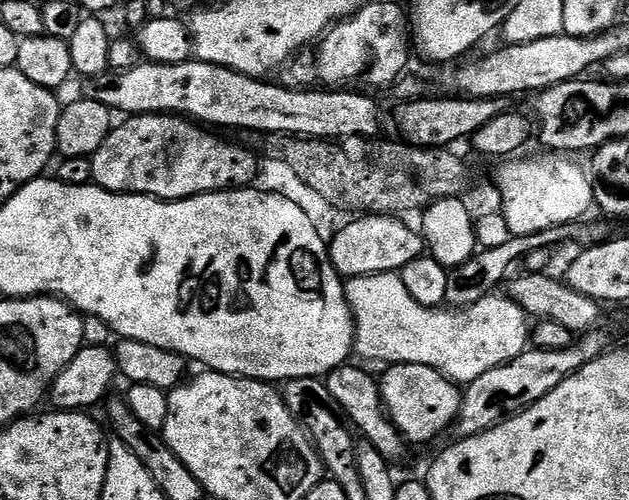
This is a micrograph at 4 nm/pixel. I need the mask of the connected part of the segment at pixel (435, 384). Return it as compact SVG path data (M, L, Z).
M391 364L384 370L387 371L379 382L379 397L383 403L383 409L387 411L387 417L408 443L431 442L438 434L452 429L455 419L459 417L461 390L458 385L451 382L439 370L421 364Z

